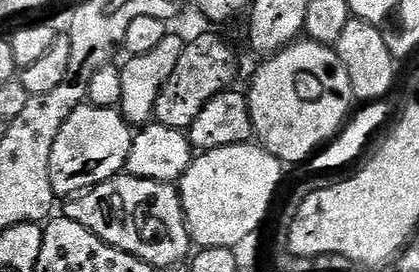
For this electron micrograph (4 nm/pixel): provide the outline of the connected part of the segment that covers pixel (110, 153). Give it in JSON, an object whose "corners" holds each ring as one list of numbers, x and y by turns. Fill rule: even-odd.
{"corners":[[88,103,77,106,77,110,65,118,65,126,61,126,61,134,57,134,53,142,53,154,49,154,49,182,53,182,56,198,74,198,88,188,96,188,101,182,120,175,127,166,132,135,132,125,123,119,118,108,101,108]]}

